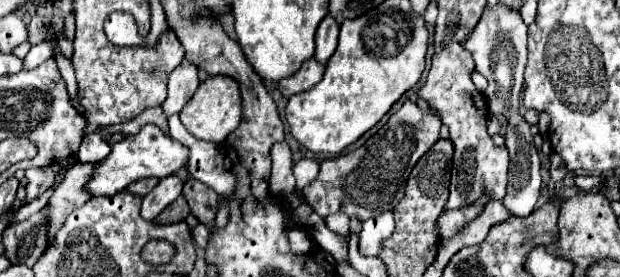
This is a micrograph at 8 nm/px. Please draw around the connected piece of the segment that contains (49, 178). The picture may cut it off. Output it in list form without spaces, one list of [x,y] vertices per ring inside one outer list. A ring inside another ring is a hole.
[[[64,158],[60,160],[58,164],[52,164],[50,168],[42,170],[42,168],[32,168],[32,170],[26,170],[26,178],[28,178],[28,194],[26,194],[26,200],[34,200],[38,196],[44,194],[46,188],[50,188],[54,184],[54,176],[60,168],[64,168],[68,162],[74,164],[74,158]]]

